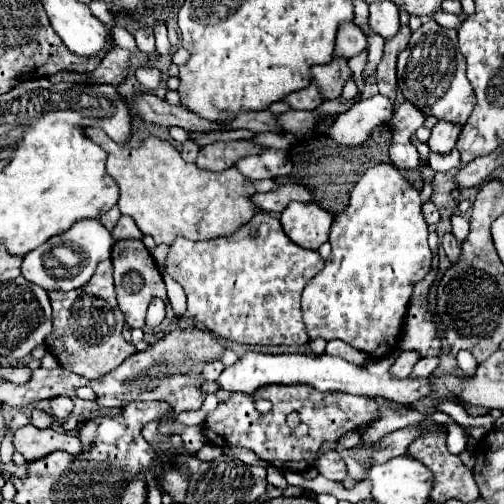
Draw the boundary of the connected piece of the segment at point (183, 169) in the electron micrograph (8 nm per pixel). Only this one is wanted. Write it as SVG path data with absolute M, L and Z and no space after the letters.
M87 128L85 132L95 144L99 144L109 154L107 172L115 178L115 182L121 188L121 198L117 202L121 214L135 218L135 224L139 226L139 230L145 236L151 236L155 244L171 246L173 240L179 236L189 240L213 240L213 238L229 236L237 232L241 226L245 226L251 220L251 216L259 212L259 208L251 200L251 196L257 194L253 182L241 176L237 168L229 168L223 172L205 172L197 168L195 164L187 164L169 142L159 140L155 136L149 136L139 148L129 148L129 146L119 146L117 142L113 142L101 128Z

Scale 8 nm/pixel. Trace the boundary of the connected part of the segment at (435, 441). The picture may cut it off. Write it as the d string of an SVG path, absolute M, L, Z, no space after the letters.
M433 422L423 434L409 446L409 456L421 460L427 468L435 472L435 488L431 492L433 502L445 502L457 498L465 502L465 490L479 490L473 472L463 466L459 456L451 454L445 444L445 434L435 432Z

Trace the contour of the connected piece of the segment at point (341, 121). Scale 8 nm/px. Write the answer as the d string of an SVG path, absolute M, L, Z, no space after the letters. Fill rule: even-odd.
M377 94L353 104L351 110L339 114L329 128L331 140L343 146L367 144L375 126L389 122L393 116L393 104L389 98Z

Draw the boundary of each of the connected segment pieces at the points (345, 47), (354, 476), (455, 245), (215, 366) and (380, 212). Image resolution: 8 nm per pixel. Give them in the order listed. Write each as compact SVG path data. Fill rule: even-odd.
M345 22L341 24L339 32L337 32L337 44L335 44L335 56L357 56L367 48L367 38L361 32L359 26L355 26L353 22Z
M340 443L336 444L335 450L341 454L347 464L347 476L343 481L343 485L347 489L352 489L357 483L365 479L367 470L351 458Z
M445 234L441 246L443 246L445 254L449 256L451 264L455 264L455 262L457 262L457 256L461 256L461 244L455 240L455 236L453 236L453 234Z
M211 362L211 364L201 364L201 368L197 368L197 370L201 370L201 376L203 376L203 380L209 380L209 382L215 382L217 380L217 376L225 370L225 366L221 364L221 362Z
M377 164L361 176L351 192L349 208L333 220L329 236L333 252L325 260L325 268L309 280L303 290L301 308L309 340L339 338L373 358L383 358L397 350L413 286L431 270L431 248L427 244L429 230L421 214L419 194L421 192L407 182L393 164Z

